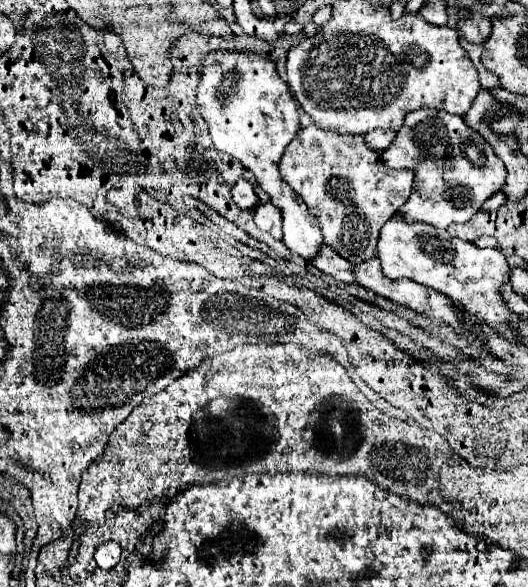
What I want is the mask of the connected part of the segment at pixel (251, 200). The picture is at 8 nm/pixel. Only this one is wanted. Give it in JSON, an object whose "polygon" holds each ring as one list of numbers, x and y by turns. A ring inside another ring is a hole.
{"polygon":[[244,177,232,187,232,197,234,197,234,203,246,211,254,209,260,203,260,199,254,193,254,185,250,181,246,181]]}

